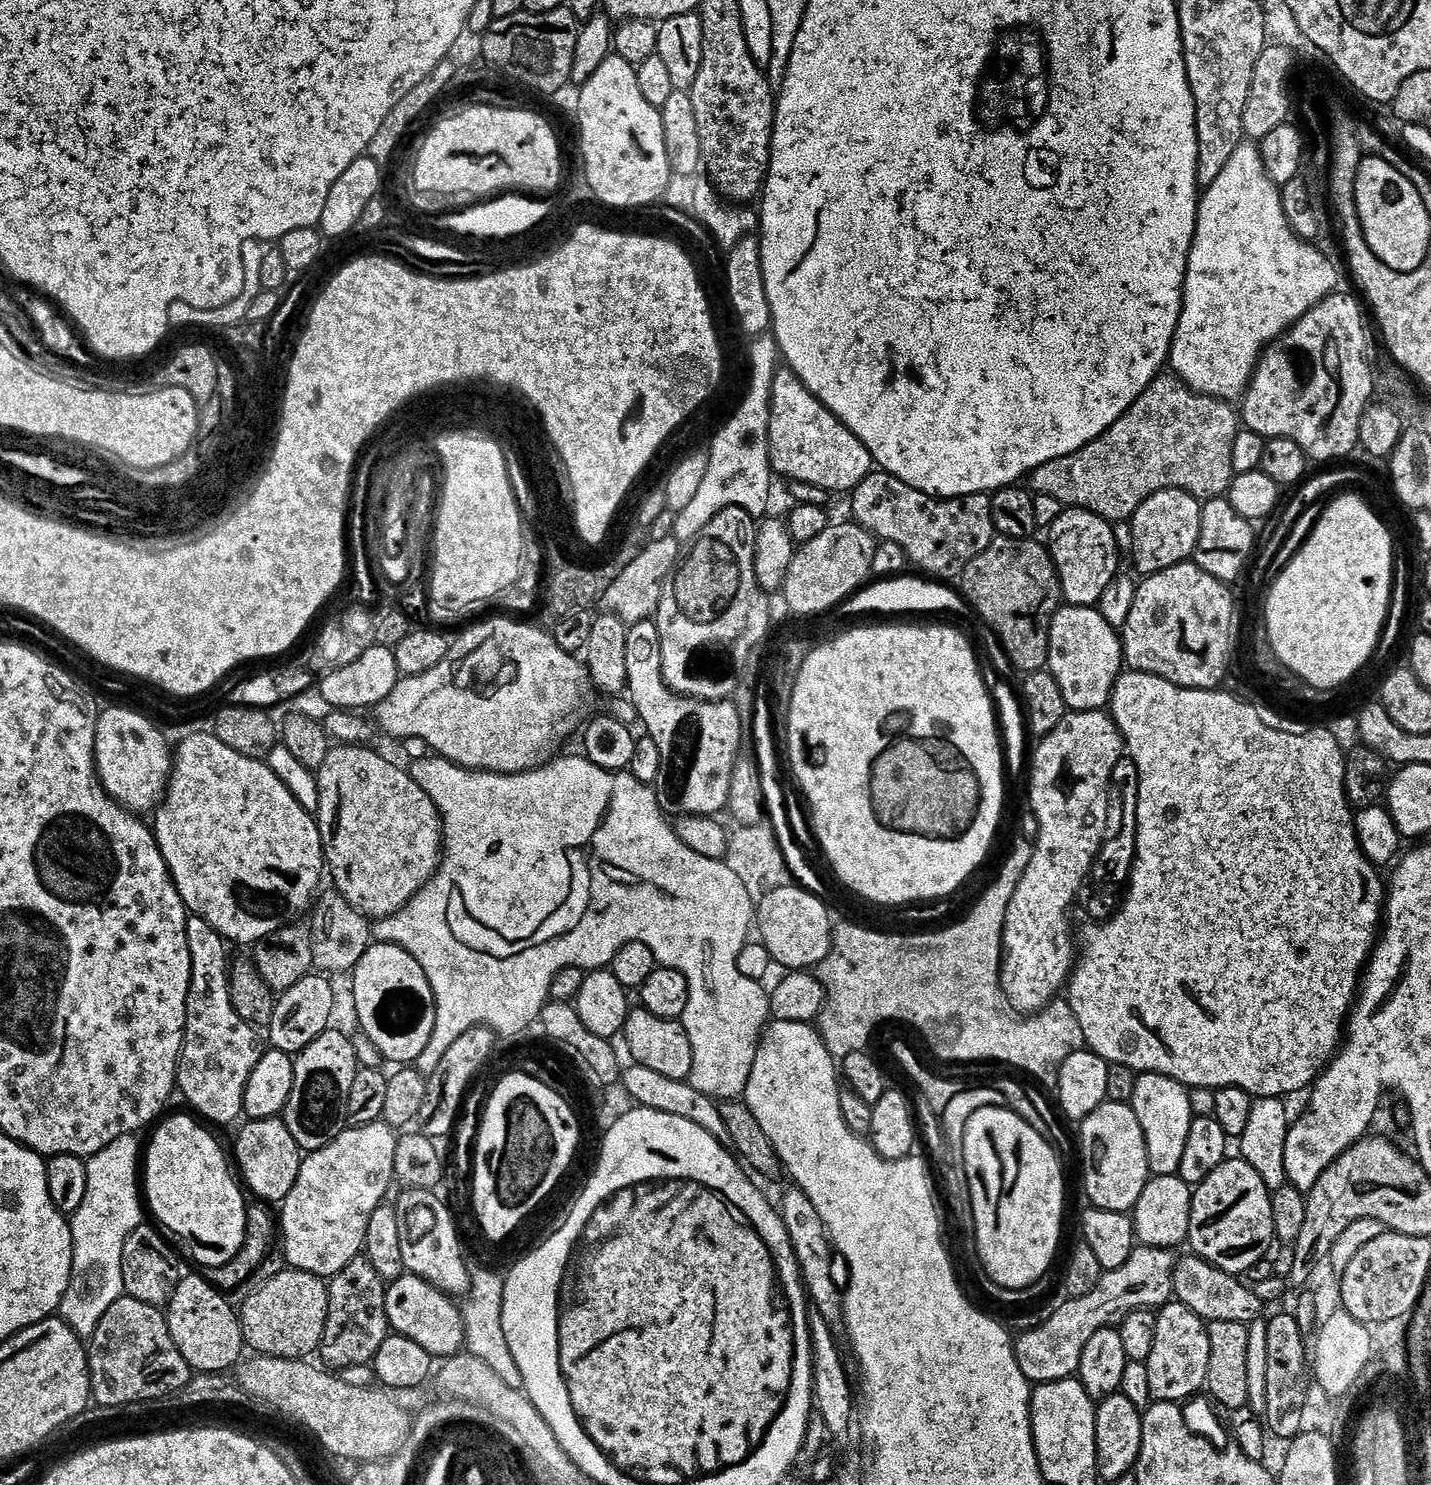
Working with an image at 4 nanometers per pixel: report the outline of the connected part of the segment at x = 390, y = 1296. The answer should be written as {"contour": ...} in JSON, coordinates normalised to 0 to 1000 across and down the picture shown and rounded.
{"contour":[[[280,858],[280,860],[268,870],[268,886],[274,894],[272,895],[276,899],[283,900],[292,904],[292,906],[295,906],[303,914],[312,914],[319,912],[326,902],[326,894],[323,891],[323,886],[321,889],[321,885],[316,881],[315,877],[317,878],[317,876],[311,871],[305,869],[294,859]]]}

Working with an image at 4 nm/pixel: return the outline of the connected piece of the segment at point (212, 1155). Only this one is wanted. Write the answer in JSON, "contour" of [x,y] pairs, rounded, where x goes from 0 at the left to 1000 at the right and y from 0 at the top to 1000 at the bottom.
{"contour":[[[133,751],[131,752],[113,754],[108,758],[109,763],[103,770],[103,776],[101,778],[100,776],[99,778],[99,805],[101,803],[107,820],[123,834],[124,839],[136,851],[140,851],[143,855],[147,855],[165,846],[171,838],[172,827],[171,825],[168,825],[168,816],[165,814],[165,800],[157,787],[157,778],[154,776],[150,766],[144,760],[139,760],[133,754]]]}

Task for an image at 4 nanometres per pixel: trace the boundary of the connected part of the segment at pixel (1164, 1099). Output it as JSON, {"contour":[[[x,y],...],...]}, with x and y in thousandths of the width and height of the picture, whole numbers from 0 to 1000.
{"contour":[[[798,722],[793,727],[790,745],[799,764],[802,789],[804,788],[805,792],[820,792],[824,786],[825,775],[827,773],[830,759],[834,754],[833,743],[830,741],[831,733],[809,722]]]}

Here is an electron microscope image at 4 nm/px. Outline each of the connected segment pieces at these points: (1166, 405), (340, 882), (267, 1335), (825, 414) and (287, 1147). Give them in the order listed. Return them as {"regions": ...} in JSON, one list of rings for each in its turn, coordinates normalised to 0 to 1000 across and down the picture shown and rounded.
{"regions":[[[[816,252],[809,253],[807,255],[803,256],[802,259],[800,260],[795,267],[794,269],[790,272],[787,277],[781,281],[781,283],[775,286],[774,289],[766,296],[762,296],[761,299],[756,300],[753,304],[745,306],[742,308],[737,308],[734,311],[731,311],[728,314],[725,314],[720,319],[720,324],[721,323],[720,331],[725,335],[733,334],[735,337],[739,337],[741,341],[744,342],[755,342],[760,345],[764,345],[765,347],[769,347],[771,350],[775,352],[781,352],[780,350],[788,351],[790,348],[791,345],[796,341],[798,337],[808,331],[813,331],[816,329],[823,329],[823,330],[830,331],[831,333],[835,334],[836,336],[841,338],[848,334],[855,334],[858,331],[858,327],[861,325],[862,320],[861,317],[861,310],[860,309],[861,306],[861,295],[865,290],[865,280],[861,275],[855,269],[849,267],[843,267],[837,264],[834,264],[827,256],[823,255],[821,253]]],[[[232,502],[230,503],[227,512],[225,513],[223,519],[220,521],[221,524],[221,547],[219,544],[219,552],[222,556],[222,563],[225,566],[225,576],[228,582],[228,587],[232,589],[232,595],[234,603],[238,605],[246,611],[249,617],[255,620],[262,621],[268,620],[270,617],[275,617],[280,611],[288,606],[289,602],[295,597],[303,588],[305,587],[307,577],[309,576],[309,556],[305,548],[305,543],[302,538],[296,533],[292,529],[288,526],[287,522],[282,520],[277,514],[273,514],[268,509],[259,506],[257,502]]],[[[207,854],[198,856],[191,857],[171,874],[171,879],[166,881],[166,892],[171,906],[177,908],[177,911],[209,916],[215,914],[215,910],[222,910],[228,880],[228,865],[224,860]]],[[[546,255],[543,255],[538,262],[538,279],[537,281],[537,309],[539,317],[549,324],[557,323],[579,331],[595,332],[610,317],[611,310],[603,298],[592,287],[579,277],[570,267],[565,265],[564,261],[558,257],[550,259]]],[[[198,754],[173,754],[165,765],[165,784],[171,797],[182,808],[197,809],[206,795],[211,780],[210,774],[203,766]]]]}

